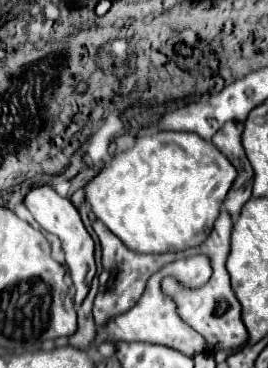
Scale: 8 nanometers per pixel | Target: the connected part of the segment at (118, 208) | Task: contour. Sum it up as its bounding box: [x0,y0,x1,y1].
[87,131,235,253]

